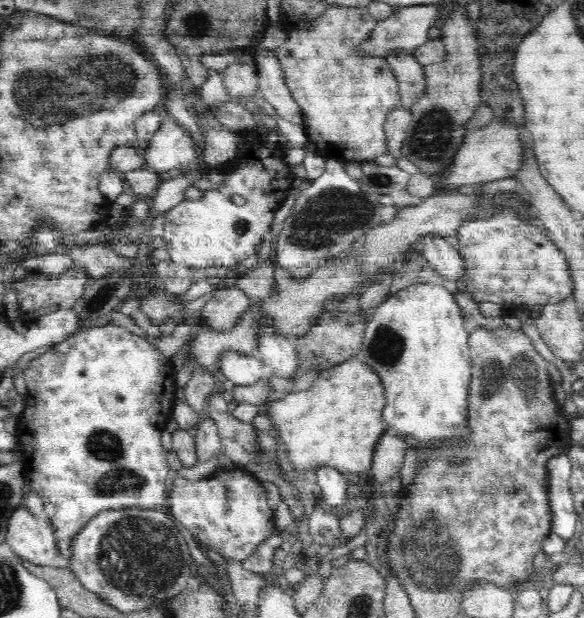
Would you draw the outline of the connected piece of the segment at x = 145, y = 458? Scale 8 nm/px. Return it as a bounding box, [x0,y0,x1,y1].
[16,323,177,564]

